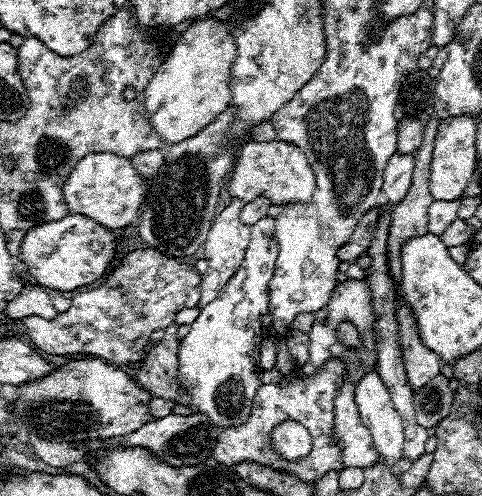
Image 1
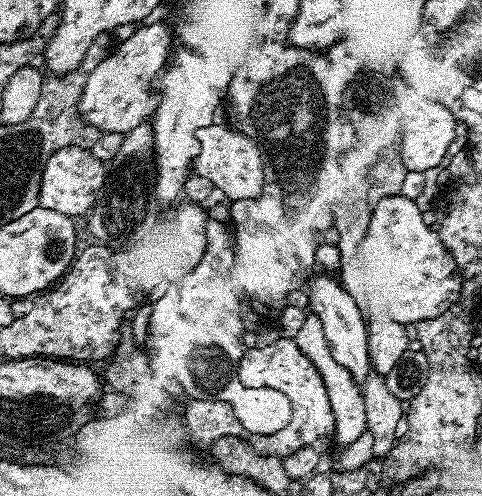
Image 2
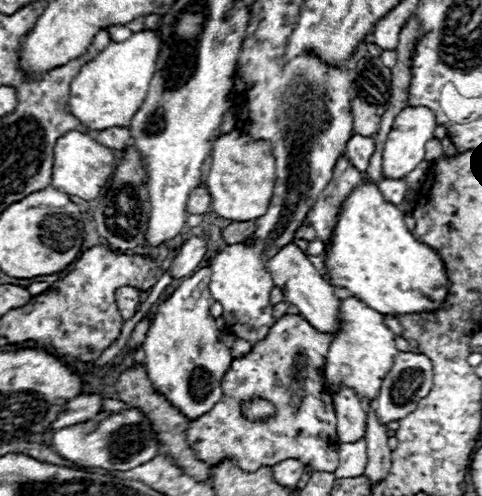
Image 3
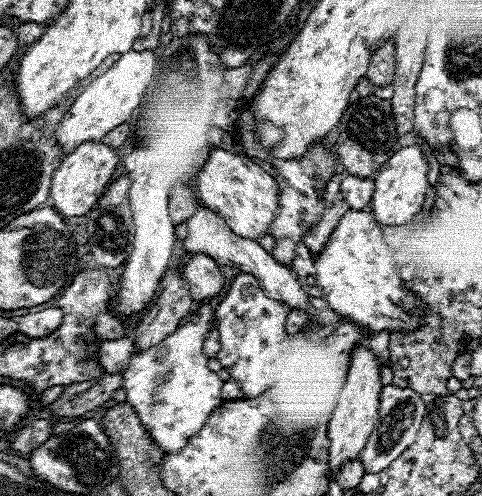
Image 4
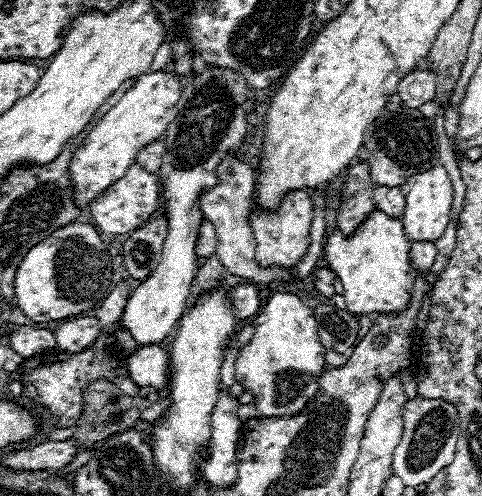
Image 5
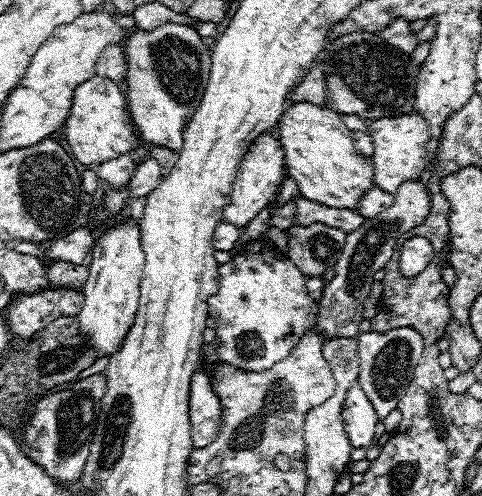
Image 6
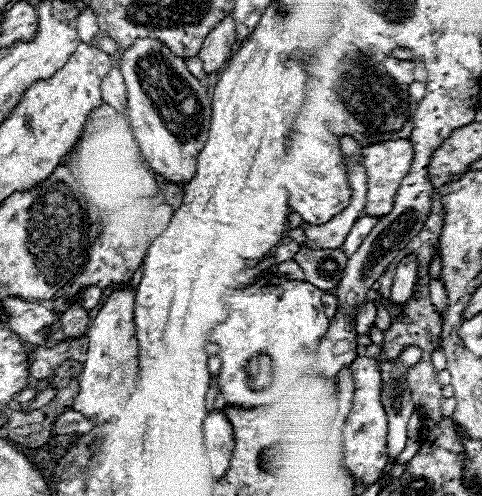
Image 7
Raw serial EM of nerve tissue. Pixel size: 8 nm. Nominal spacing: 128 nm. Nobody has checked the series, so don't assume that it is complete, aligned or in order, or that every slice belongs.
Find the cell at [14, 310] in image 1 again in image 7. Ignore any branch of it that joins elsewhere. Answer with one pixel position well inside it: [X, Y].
[37, 326]

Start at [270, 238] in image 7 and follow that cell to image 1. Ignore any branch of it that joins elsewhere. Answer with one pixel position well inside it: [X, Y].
[275, 170]

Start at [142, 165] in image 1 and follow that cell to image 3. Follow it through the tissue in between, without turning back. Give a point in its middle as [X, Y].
[117, 139]

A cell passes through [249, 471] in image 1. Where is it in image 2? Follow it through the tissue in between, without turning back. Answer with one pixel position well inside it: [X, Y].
[235, 457]

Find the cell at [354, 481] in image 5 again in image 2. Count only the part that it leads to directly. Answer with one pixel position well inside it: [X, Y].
[387, 342]

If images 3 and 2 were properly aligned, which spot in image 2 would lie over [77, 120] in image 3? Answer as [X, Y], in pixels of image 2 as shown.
[75, 135]

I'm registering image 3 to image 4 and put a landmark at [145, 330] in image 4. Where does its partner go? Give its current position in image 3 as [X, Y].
[149, 304]

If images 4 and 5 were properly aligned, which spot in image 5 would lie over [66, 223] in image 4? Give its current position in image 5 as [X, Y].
[102, 240]

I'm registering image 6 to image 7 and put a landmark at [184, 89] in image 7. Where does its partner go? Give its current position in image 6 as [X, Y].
[188, 40]

